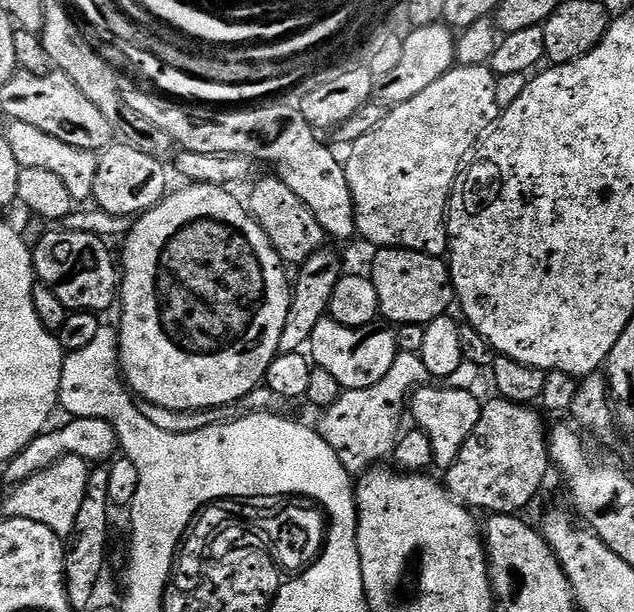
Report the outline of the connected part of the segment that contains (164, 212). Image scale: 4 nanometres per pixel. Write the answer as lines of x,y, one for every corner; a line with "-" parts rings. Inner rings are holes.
188,184
185,188
168,192
158,205
147,210
132,224
127,232
123,245
123,261
121,257
121,305
123,314
117,320
119,330
119,360
121,373
136,398
148,401
159,409
176,409
179,413
187,413
190,409
215,409
218,405
231,405
242,399
246,393
254,391
266,378
269,363
279,353
281,331
285,331
285,319
289,315
289,307
293,296
293,285
287,281
287,273
282,258
274,249
273,243
266,237
265,231
248,212
248,206
238,201
233,194
222,185

